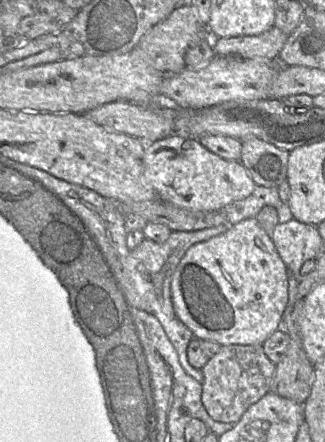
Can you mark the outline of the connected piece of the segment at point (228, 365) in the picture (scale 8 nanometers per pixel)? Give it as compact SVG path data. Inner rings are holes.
M222 345L201 370L204 376L202 402L208 414L215 421L237 423L252 404L271 391L276 365L267 357L262 345Z

